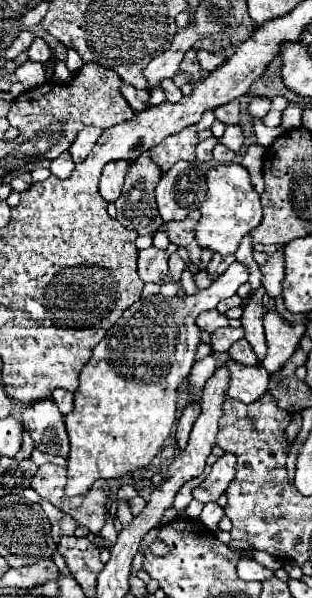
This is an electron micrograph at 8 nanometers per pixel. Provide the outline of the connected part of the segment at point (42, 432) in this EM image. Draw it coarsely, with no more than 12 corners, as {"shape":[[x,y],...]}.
{"shape":[[52,399],[28,405],[22,425],[38,451],[68,457]]}

